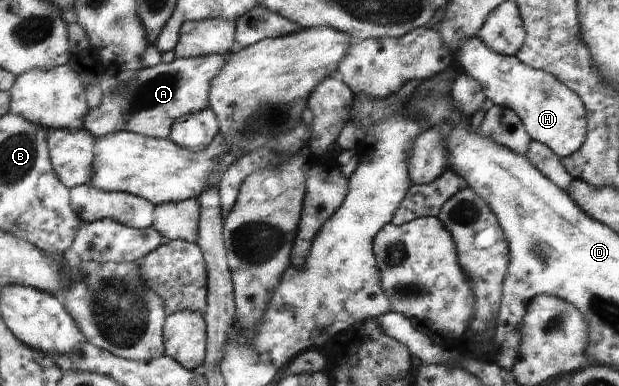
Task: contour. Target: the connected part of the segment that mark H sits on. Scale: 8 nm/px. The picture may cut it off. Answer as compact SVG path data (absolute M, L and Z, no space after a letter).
M470 38L453 53L462 70L481 84L486 99L513 110L532 141L550 147L561 159L577 152L586 140L586 108L576 91L549 72L526 66L516 55L506 56L490 50L480 38Z

